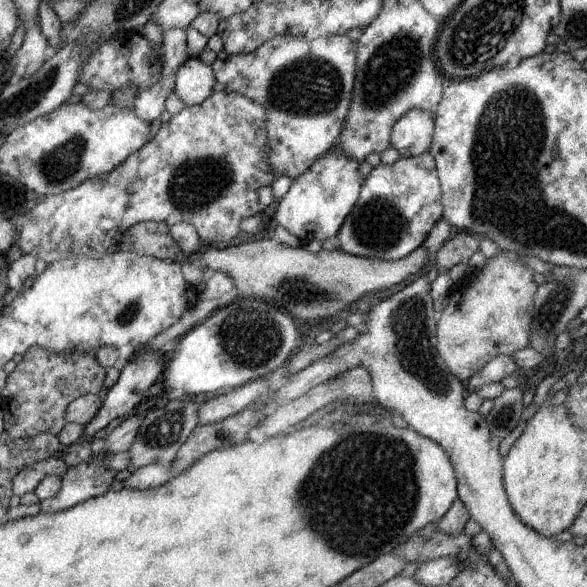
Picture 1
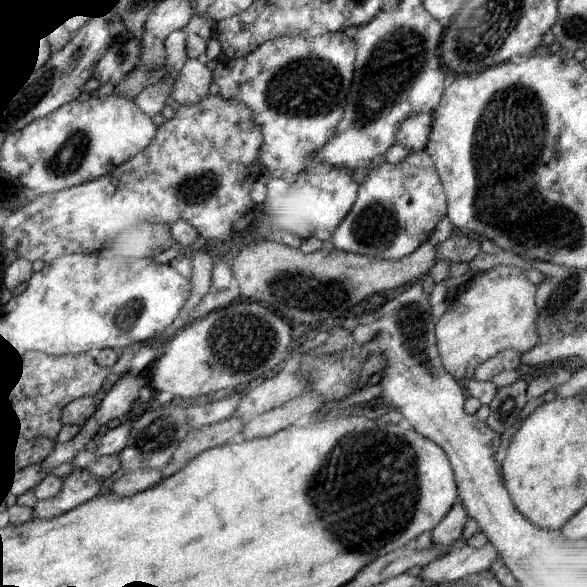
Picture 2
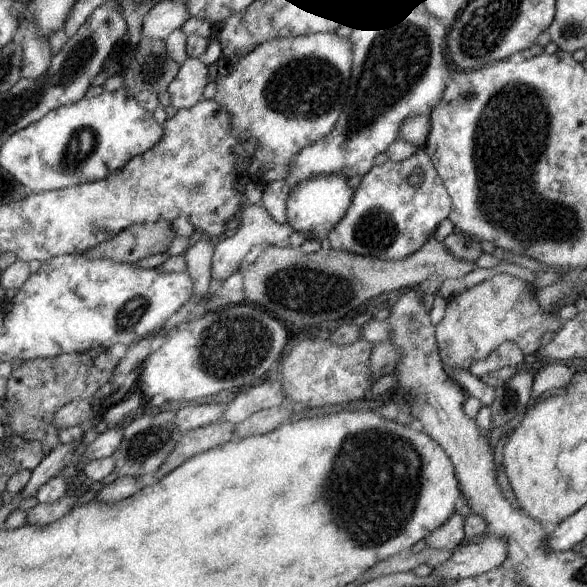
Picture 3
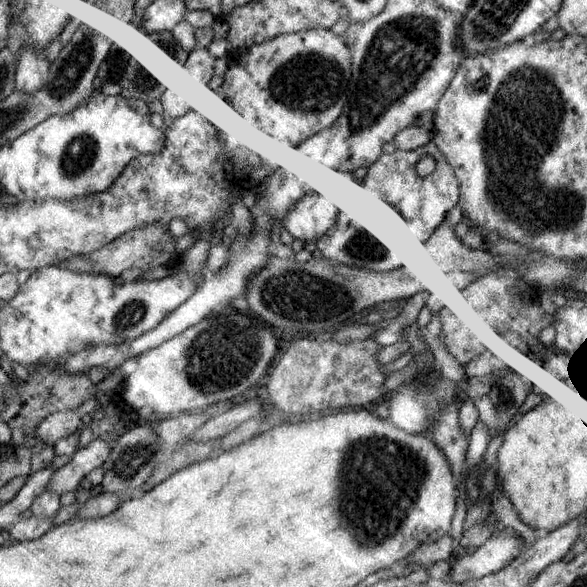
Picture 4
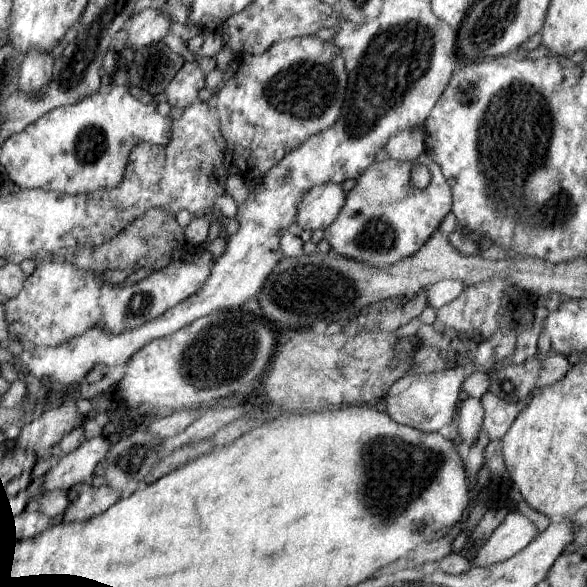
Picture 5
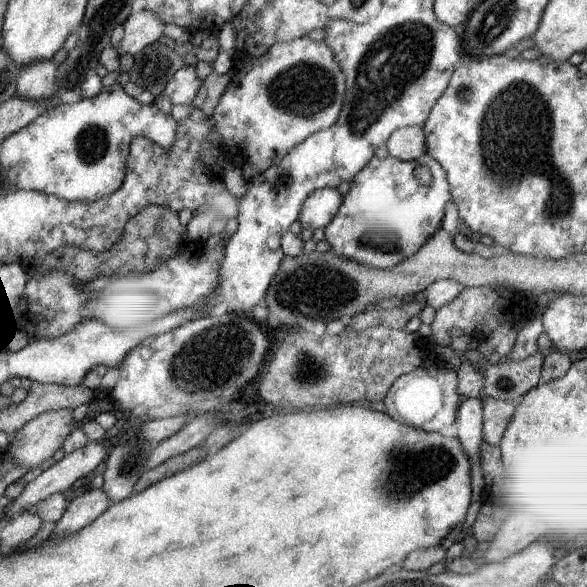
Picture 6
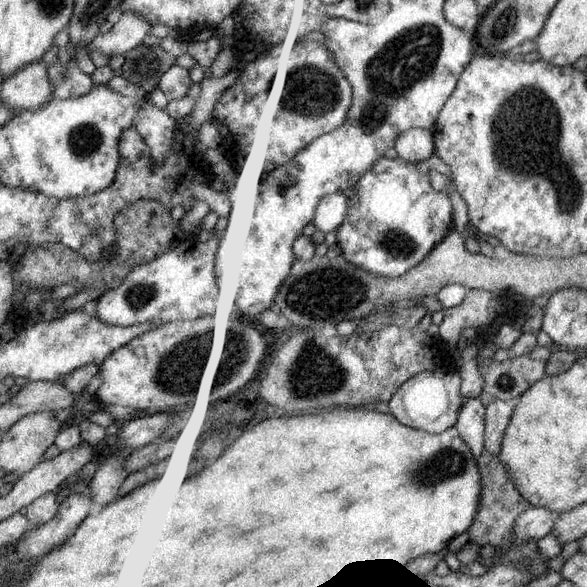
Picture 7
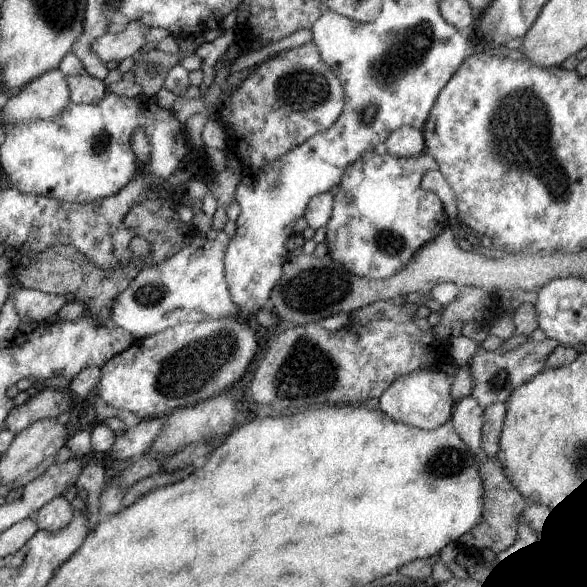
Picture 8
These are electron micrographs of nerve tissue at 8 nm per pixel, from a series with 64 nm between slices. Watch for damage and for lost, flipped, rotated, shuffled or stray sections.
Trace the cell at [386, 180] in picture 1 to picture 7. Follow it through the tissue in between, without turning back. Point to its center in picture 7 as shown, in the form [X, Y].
[396, 219]

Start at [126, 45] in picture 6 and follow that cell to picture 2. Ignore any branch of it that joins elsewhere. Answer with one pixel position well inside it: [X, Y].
[172, 15]

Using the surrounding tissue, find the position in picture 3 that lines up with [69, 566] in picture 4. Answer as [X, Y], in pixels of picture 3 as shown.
[76, 556]

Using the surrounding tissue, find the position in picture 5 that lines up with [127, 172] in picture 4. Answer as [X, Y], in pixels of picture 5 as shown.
[133, 164]

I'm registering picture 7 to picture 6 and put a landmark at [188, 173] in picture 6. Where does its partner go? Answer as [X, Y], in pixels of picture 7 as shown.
[180, 171]

